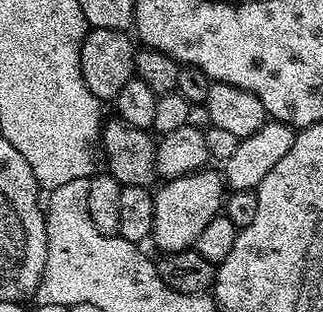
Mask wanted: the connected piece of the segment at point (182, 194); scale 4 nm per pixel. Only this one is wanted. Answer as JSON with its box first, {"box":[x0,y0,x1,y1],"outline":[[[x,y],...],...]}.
{"box":[151,169,225,253],"outline":[[[204,169],[194,171],[185,177],[166,180],[160,191],[154,192],[155,196],[155,216],[153,217],[153,229],[151,239],[160,247],[160,252],[170,253],[173,251],[185,251],[194,248],[197,236],[205,230],[205,225],[213,221],[213,217],[220,214],[225,207],[225,184],[222,174],[218,170]]]}

